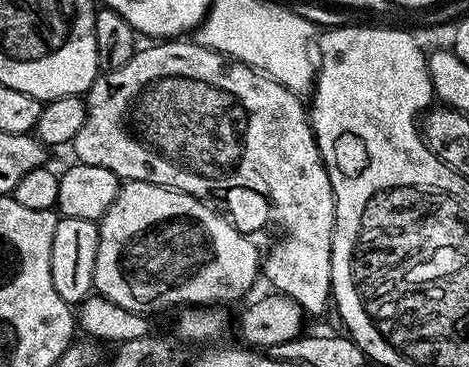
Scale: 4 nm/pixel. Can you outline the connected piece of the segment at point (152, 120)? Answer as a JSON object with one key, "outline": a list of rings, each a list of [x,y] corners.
{"outline":[[[161,40],[149,47],[138,49],[136,54],[118,70],[106,70],[98,73],[93,87],[84,95],[85,123],[74,136],[71,150],[77,153],[77,162],[95,164],[95,168],[108,168],[115,176],[130,182],[150,182],[156,186],[166,186],[168,190],[182,190],[193,198],[212,200],[214,203],[225,202],[224,213],[228,215],[234,226],[242,232],[261,230],[270,222],[278,226],[285,235],[270,248],[269,254],[263,258],[263,278],[270,282],[272,289],[278,294],[286,294],[306,315],[321,314],[330,309],[333,281],[331,280],[331,248],[333,247],[333,225],[335,224],[335,196],[331,188],[331,180],[327,176],[327,168],[321,159],[317,141],[313,138],[313,128],[309,124],[306,107],[301,107],[302,99],[293,94],[274,78],[268,78],[259,70],[236,62],[234,58],[226,58],[218,50],[209,50],[198,46],[193,40]]]}

